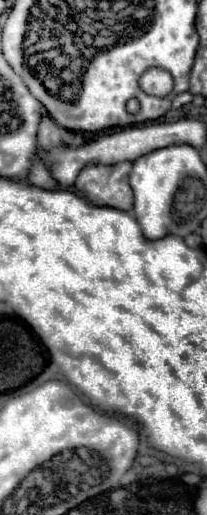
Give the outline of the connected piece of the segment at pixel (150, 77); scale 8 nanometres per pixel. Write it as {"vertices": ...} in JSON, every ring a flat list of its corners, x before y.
{"vertices":[[153,67,153,69,147,69,141,79,139,79,139,87,149,93,149,95,155,95,155,97,167,97,171,91,173,91,173,77,169,71,165,69,159,69,159,67]]}

